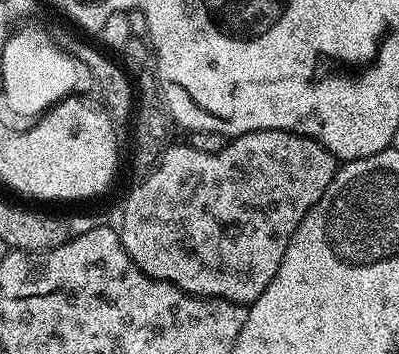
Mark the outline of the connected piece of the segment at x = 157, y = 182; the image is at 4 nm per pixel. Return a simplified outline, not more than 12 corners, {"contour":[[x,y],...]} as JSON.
{"contour":[[284,130],[172,144],[119,239],[153,278],[250,304],[336,158]]}

